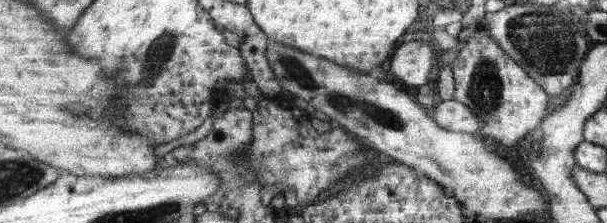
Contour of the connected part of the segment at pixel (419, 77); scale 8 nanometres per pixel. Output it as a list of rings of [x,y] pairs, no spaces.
[[[426,37],[412,40],[411,42],[407,42],[407,44],[403,44],[403,46],[399,46],[397,52],[393,54],[391,72],[405,85],[420,89],[425,88],[425,84],[429,82],[431,70],[433,70],[433,48],[427,43]]]

